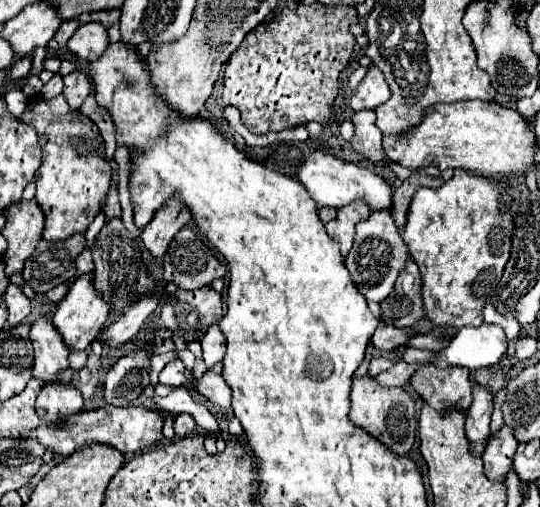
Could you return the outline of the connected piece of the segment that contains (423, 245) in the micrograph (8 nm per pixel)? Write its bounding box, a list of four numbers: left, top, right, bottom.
[403,171,513,339]

